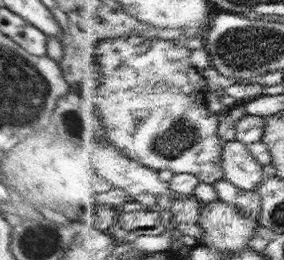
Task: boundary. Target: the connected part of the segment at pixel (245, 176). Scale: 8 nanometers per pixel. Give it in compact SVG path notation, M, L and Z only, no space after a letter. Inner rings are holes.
M230 141L224 152L226 179L241 189L257 190L267 178L263 164L243 141Z

